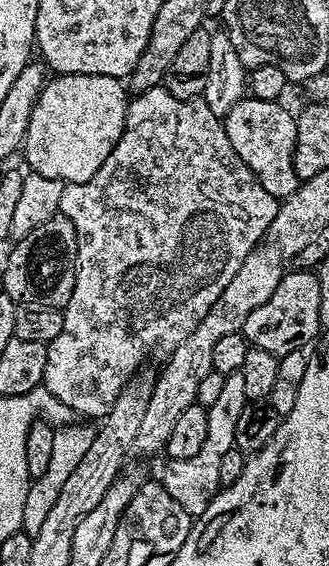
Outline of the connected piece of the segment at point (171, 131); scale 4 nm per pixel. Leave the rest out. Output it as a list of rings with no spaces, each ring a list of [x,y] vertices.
[[[165,85],[135,93],[126,107],[126,131],[120,136],[116,148],[112,148],[108,160],[100,164],[100,172],[96,172],[96,176],[92,176],[92,180],[87,182],[67,182],[62,187],[58,209],[65,218],[72,220],[72,228],[76,228],[76,284],[72,288],[68,304],[62,310],[64,328],[60,336],[56,336],[56,340],[49,342],[46,348],[46,363],[42,377],[46,390],[52,392],[56,400],[68,404],[68,408],[72,408],[75,415],[87,414],[95,420],[105,416],[112,408],[112,404],[116,404],[120,392],[127,389],[128,383],[135,377],[133,374],[141,368],[142,361],[153,350],[169,352],[184,340],[188,340],[188,336],[192,336],[196,324],[200,324],[200,320],[208,316],[208,308],[212,308],[212,304],[220,300],[220,292],[228,288],[228,280],[232,280],[232,276],[240,272],[240,264],[244,264],[251,250],[261,243],[258,241],[267,237],[272,220],[278,211],[278,203],[279,199],[264,192],[264,184],[256,180],[248,164],[244,164],[244,160],[236,156],[236,148],[232,148],[232,140],[228,140],[223,119],[214,114],[212,108],[208,108],[208,104],[202,101],[201,97],[177,98],[166,90]]]

